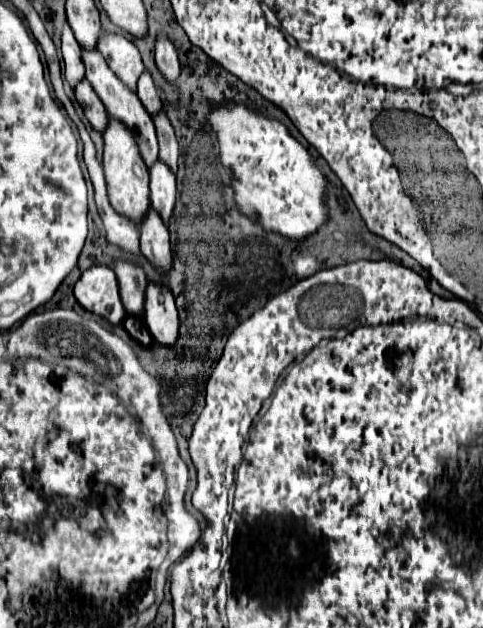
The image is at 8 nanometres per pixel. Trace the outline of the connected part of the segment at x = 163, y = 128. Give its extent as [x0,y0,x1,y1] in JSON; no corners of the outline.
[153,108,179,172]

